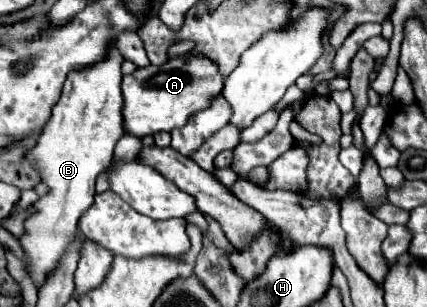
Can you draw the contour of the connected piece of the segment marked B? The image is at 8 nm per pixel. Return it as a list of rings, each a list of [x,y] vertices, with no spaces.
[[[113,40],[109,50],[107,50],[105,60],[95,62],[93,66],[87,66],[85,70],[69,72],[67,80],[65,80],[65,86],[63,86],[61,100],[55,104],[53,114],[51,114],[49,122],[45,124],[43,134],[37,140],[37,146],[29,152],[29,158],[41,170],[43,182],[49,186],[47,196],[39,198],[39,202],[33,204],[37,208],[37,214],[33,214],[31,218],[25,220],[25,234],[19,238],[21,246],[27,252],[27,258],[31,262],[29,274],[31,274],[31,278],[33,278],[37,288],[43,284],[47,272],[57,266],[57,262],[63,256],[65,248],[79,236],[77,222],[79,222],[79,216],[93,204],[95,180],[109,166],[109,162],[113,158],[113,148],[115,148],[117,140],[125,134],[123,116],[121,116],[121,106],[123,106],[121,62],[123,62],[123,58],[121,58],[121,54],[117,54],[115,40]]]

